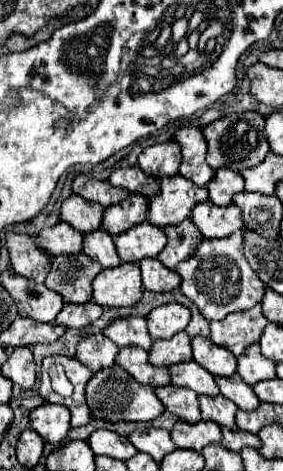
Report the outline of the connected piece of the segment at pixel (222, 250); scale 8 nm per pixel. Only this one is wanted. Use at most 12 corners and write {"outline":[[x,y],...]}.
{"outline":[[241,232],[203,240],[175,270],[207,320],[249,310],[267,290]]}

